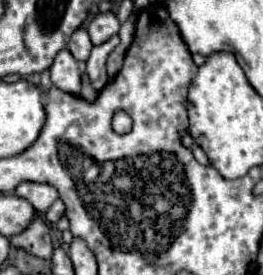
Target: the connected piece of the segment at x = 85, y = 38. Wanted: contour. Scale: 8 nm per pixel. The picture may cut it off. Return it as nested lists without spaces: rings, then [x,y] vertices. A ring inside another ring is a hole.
[[[78,29],[78,31],[74,33],[74,37],[70,37],[68,49],[70,49],[70,53],[72,53],[78,61],[86,61],[88,55],[90,55],[90,49],[92,49],[92,41],[90,41],[88,31],[86,31],[86,29]]]

